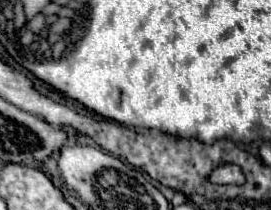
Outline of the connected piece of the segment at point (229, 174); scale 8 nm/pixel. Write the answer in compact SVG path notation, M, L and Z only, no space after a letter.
M219 164L213 168L213 172L207 176L211 184L245 184L245 174L237 164Z

